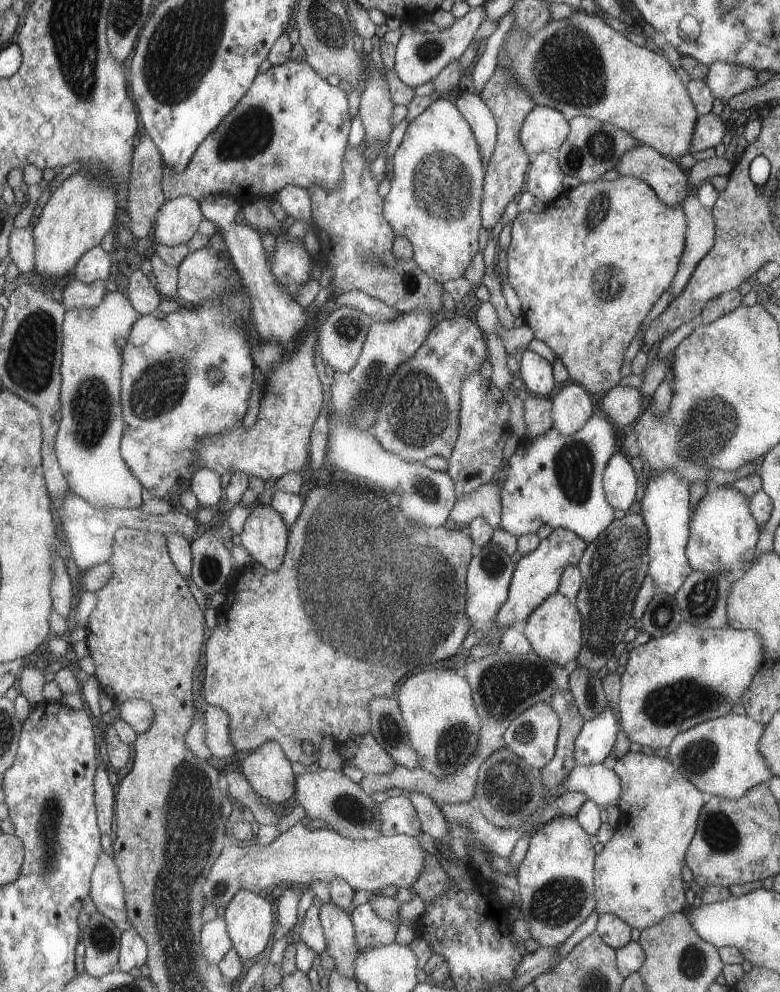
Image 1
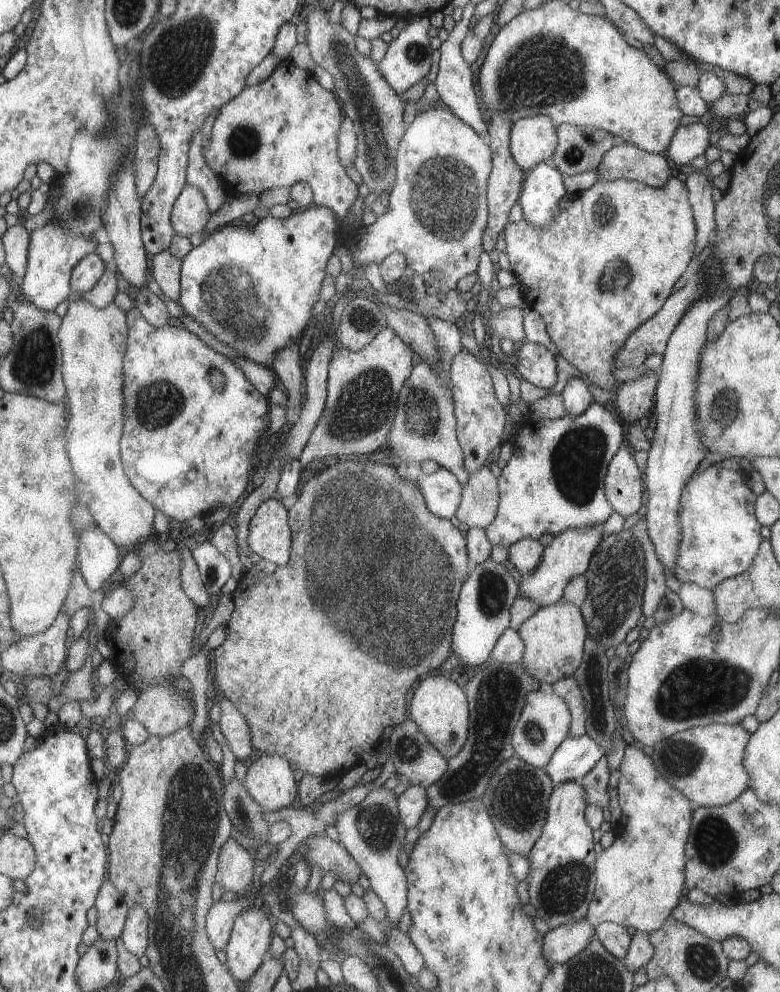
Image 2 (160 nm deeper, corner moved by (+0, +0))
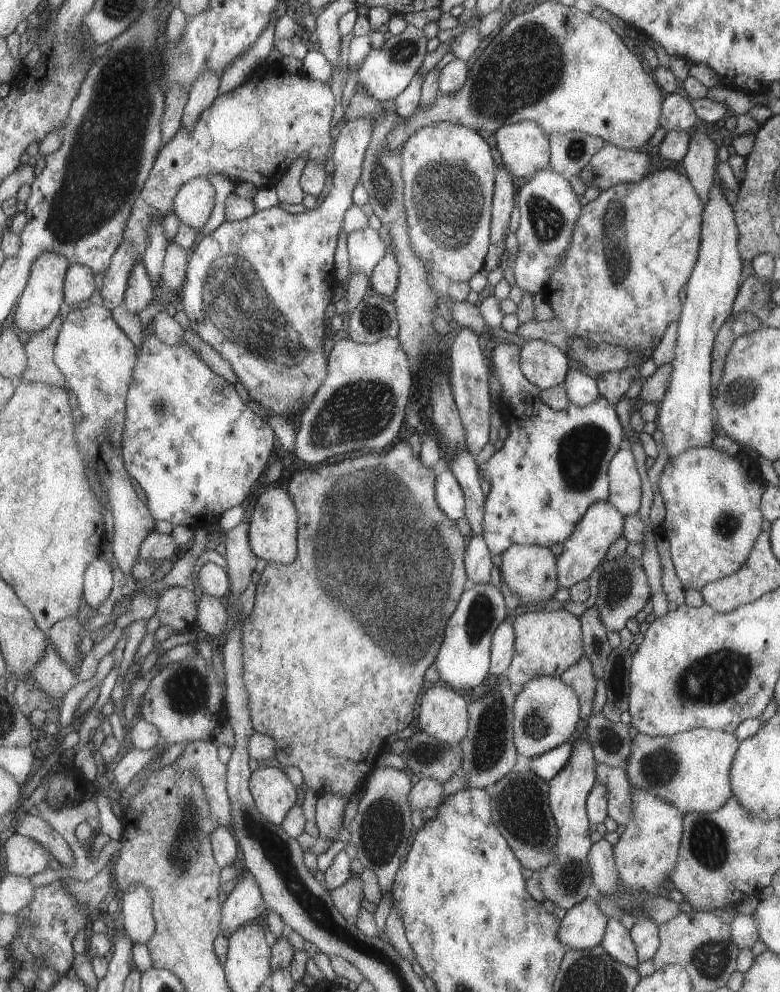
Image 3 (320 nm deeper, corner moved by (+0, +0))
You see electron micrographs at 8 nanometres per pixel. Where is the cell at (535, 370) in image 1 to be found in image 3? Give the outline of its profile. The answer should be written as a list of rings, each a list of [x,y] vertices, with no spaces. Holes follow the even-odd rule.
[[[531,339],[520,347],[520,369],[530,383],[542,389],[564,382],[567,362],[567,354],[552,343]]]

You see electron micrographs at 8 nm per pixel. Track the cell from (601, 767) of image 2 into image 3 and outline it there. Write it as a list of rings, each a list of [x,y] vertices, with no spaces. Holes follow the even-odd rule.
[[[596,766],[596,782],[606,786],[606,816],[612,818],[617,826],[624,828],[632,818],[632,800],[629,784],[623,766]]]

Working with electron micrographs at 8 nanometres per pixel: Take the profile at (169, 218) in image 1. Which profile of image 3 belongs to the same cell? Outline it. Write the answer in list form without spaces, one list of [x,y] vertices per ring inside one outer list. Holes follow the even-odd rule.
[[[207,175],[186,182],[175,198],[173,212],[180,222],[198,231],[207,224],[215,208],[215,186]]]

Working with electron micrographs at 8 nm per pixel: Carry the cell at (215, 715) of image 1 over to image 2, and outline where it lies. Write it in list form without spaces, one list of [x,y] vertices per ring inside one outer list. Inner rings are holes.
[[[223,697],[219,699],[219,702],[221,704],[219,726],[221,726],[227,745],[237,760],[247,762],[254,748],[252,730],[247,717],[232,700]]]

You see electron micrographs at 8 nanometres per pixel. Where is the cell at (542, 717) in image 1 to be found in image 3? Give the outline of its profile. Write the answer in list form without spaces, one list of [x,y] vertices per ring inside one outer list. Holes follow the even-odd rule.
[[[555,675],[533,677],[522,685],[513,701],[512,741],[516,752],[528,760],[571,740],[580,728],[580,703],[576,691]]]

